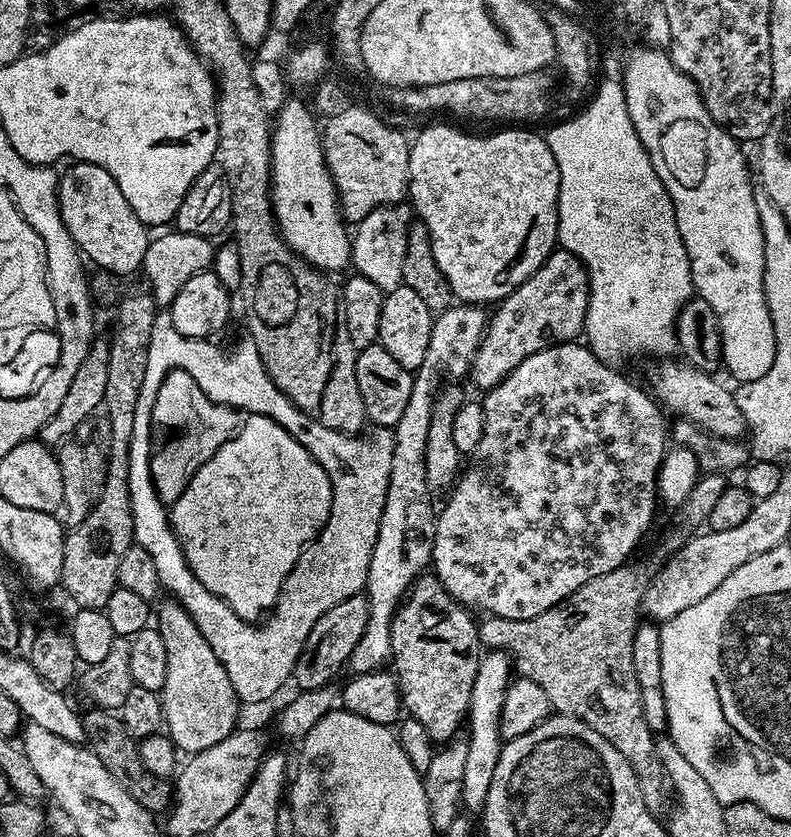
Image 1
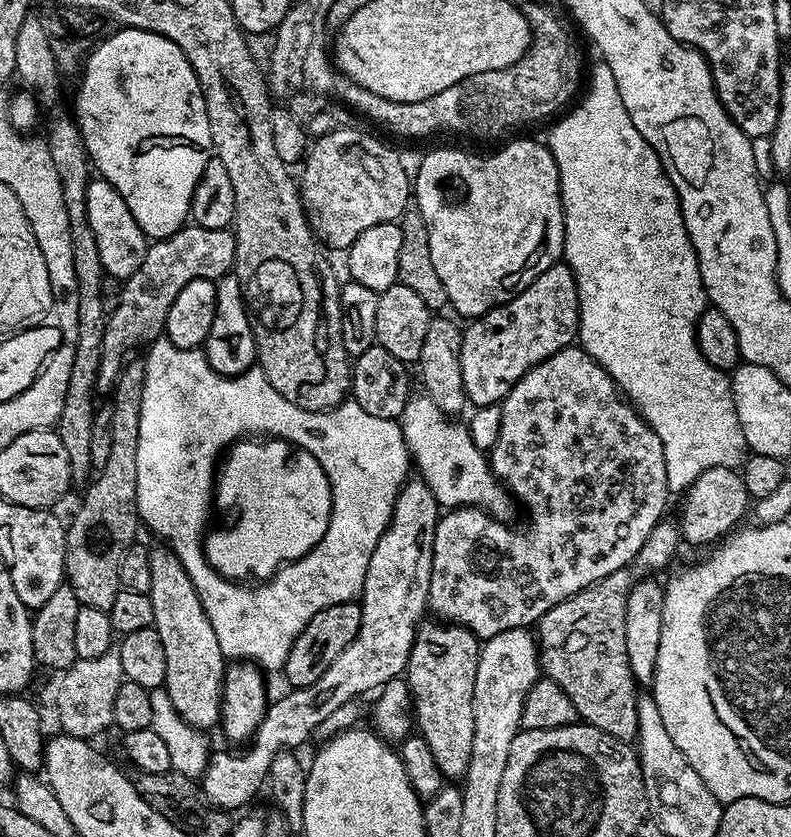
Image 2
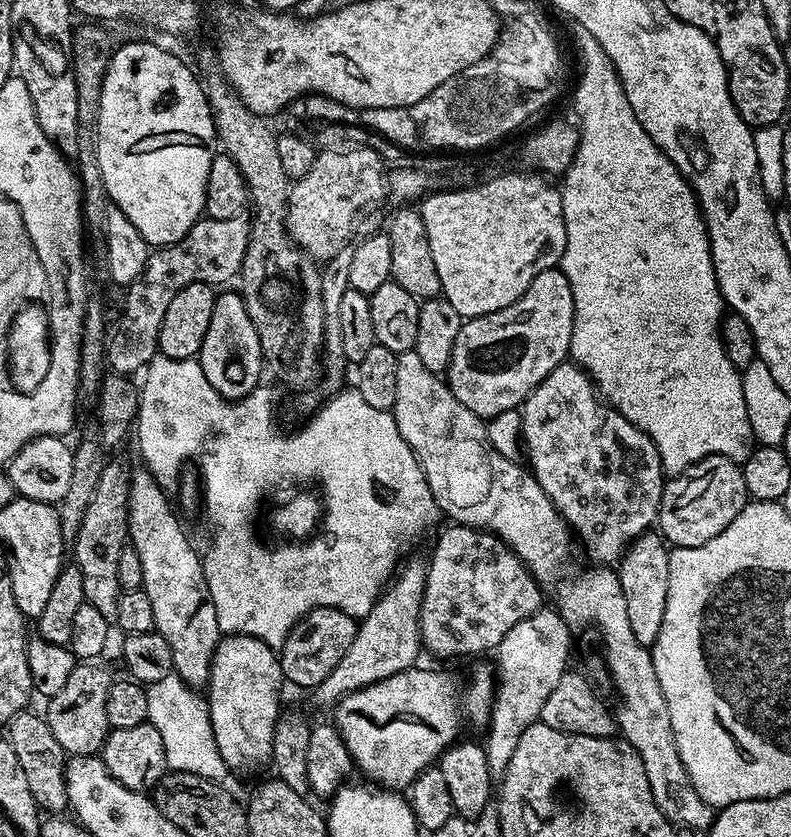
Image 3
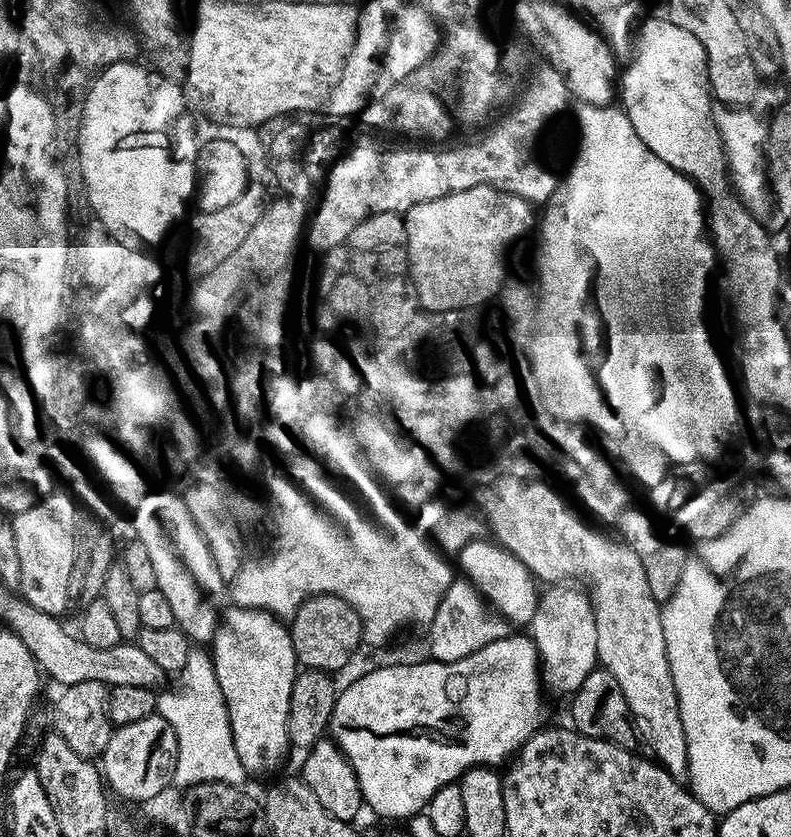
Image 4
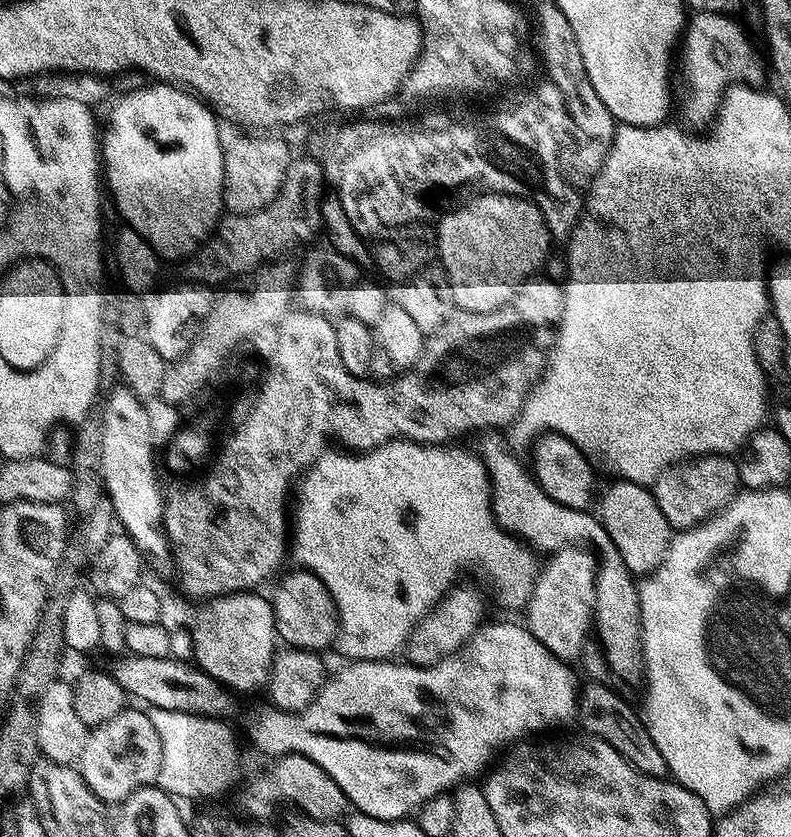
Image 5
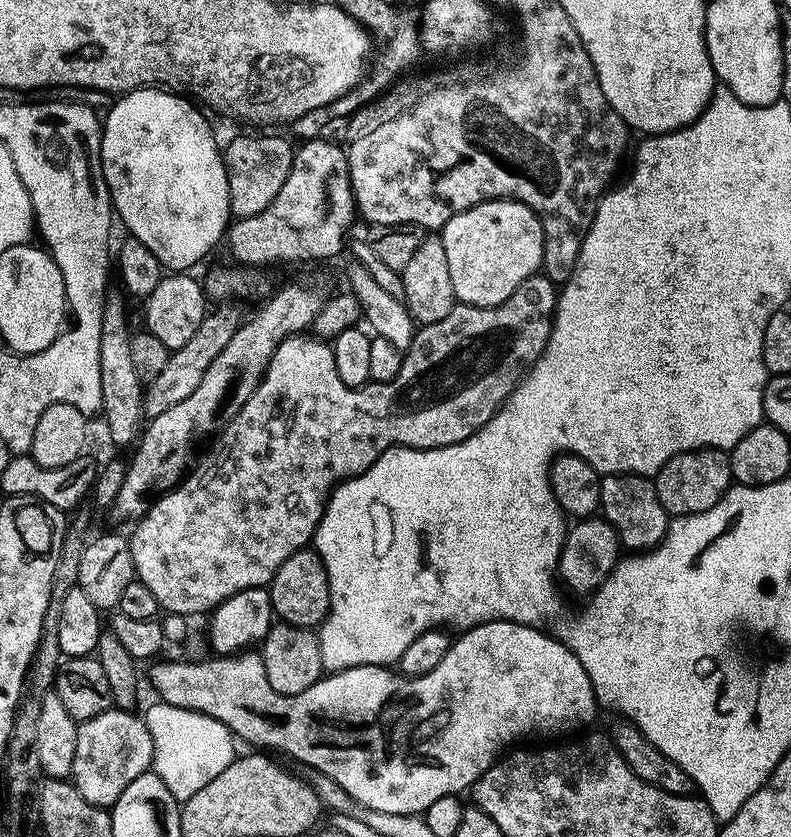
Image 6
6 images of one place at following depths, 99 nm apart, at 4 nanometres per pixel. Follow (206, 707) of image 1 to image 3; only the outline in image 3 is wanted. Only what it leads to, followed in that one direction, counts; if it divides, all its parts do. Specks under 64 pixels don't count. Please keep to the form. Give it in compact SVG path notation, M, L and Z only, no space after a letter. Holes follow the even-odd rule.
M147 467L131 473L128 486L128 534L127 539L142 562L143 591L150 598L150 610L154 610L155 631L166 638L170 646L172 670L190 687L203 689L211 674L212 655L222 639L218 626L218 614L214 614L214 602L206 586L204 561L201 553L188 541L180 529L177 509L168 501L169 493L161 488Z

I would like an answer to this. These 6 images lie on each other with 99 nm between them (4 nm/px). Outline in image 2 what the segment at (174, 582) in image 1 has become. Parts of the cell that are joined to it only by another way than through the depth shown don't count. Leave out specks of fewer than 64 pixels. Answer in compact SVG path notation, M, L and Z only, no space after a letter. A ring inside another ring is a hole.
M167 338L155 340L147 352L146 410L139 423L137 454L140 467L137 506L143 527L157 532L180 559L186 574L190 574L190 582L194 582L198 598L202 598L202 610L210 618L224 657L232 662L249 661L268 674L279 673L290 654L290 646L306 630L306 622L314 614L326 610L326 606L353 602L364 591L370 554L374 554L374 546L378 546L378 538L382 538L390 522L398 494L410 476L410 457L400 425L395 420L366 414L351 398L327 412L300 408L272 385L259 366L240 376L220 376L200 348L179 348ZM249 434L286 440L309 452L328 475L328 485L332 488L332 517L322 539L302 558L279 568L272 579L252 587L218 575L204 553L204 523L208 520L208 507L214 504L214 464L212 468L208 460L219 461L225 449Z

